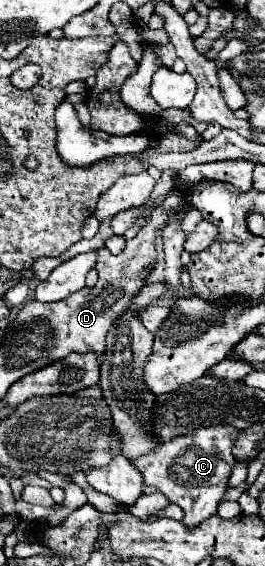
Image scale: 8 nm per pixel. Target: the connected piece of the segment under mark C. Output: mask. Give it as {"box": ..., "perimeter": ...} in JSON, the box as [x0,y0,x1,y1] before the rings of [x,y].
{"box":[131,424,241,528],"perimeter":[[[223,424],[197,428],[189,434],[171,438],[167,444],[157,446],[153,454],[145,454],[145,458],[137,458],[137,462],[131,464],[141,472],[145,484],[155,486],[173,504],[183,508],[183,522],[191,528],[197,526],[201,520],[213,516],[223,494],[227,492],[231,470],[237,464],[237,460],[233,458],[237,434],[241,434],[241,430]]]}

